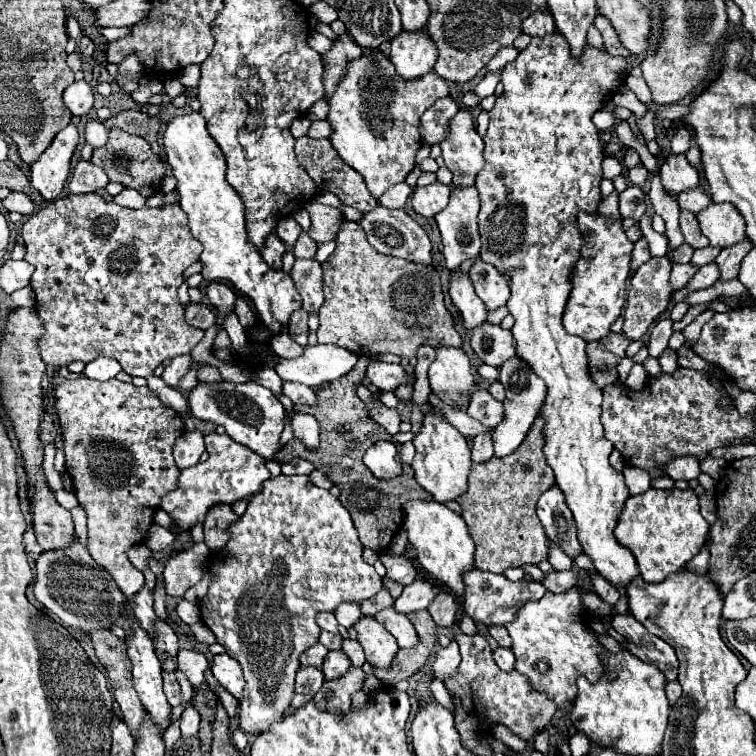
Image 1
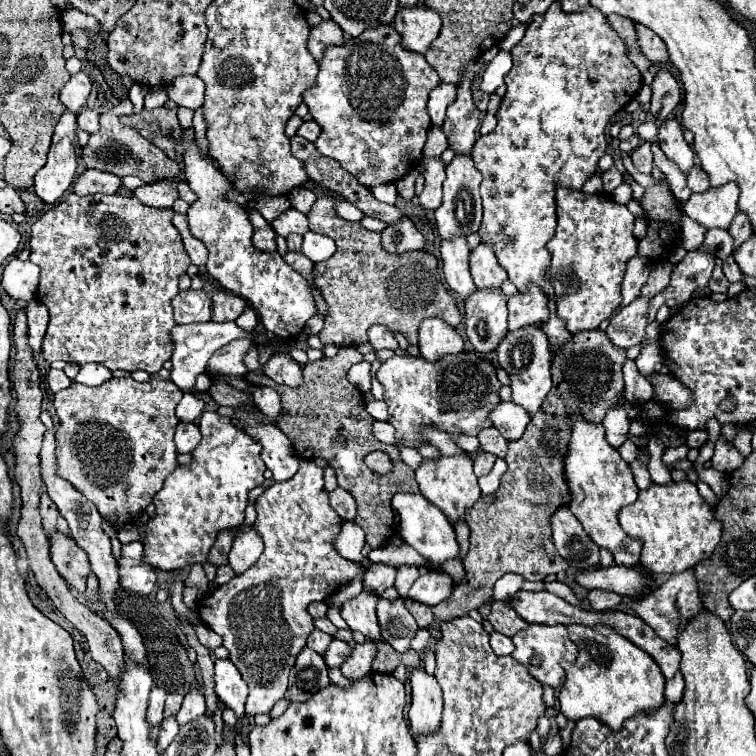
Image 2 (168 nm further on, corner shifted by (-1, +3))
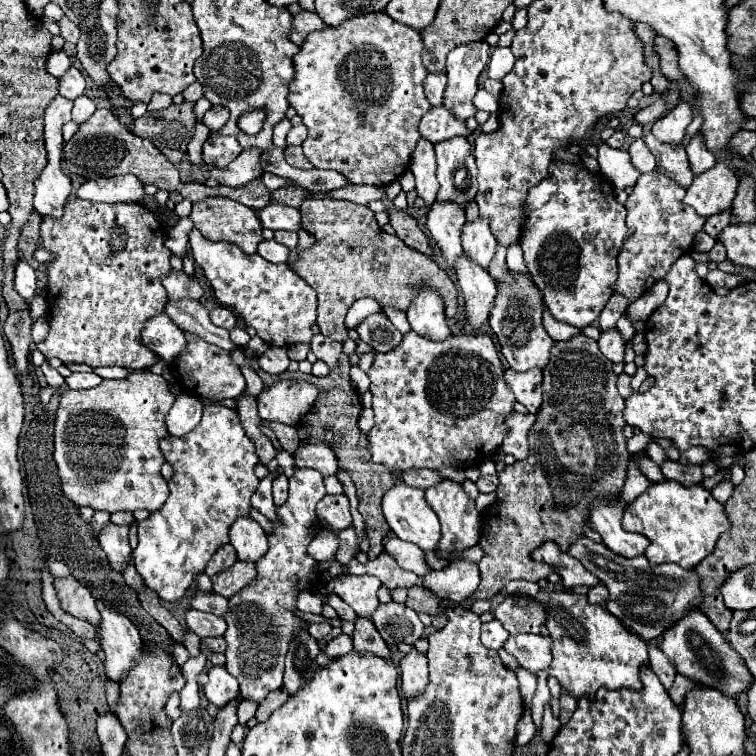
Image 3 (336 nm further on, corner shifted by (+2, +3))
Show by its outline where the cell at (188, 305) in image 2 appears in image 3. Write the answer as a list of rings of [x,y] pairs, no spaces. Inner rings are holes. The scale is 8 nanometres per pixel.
[[[171,272],[163,286],[169,294],[169,300],[199,300],[203,296],[203,288],[195,278],[189,278],[185,272]]]

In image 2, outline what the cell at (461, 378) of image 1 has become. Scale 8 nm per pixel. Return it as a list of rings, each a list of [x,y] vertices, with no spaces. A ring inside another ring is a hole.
[[[426,318],[418,326],[418,348],[426,360],[436,362],[446,354],[462,352],[464,340],[442,318]]]

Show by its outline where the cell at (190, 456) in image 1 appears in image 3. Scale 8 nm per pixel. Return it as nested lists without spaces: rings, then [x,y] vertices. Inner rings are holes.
[[[183,394],[177,396],[177,402],[173,404],[169,416],[167,416],[167,430],[171,436],[187,436],[201,420],[201,402],[195,396]]]

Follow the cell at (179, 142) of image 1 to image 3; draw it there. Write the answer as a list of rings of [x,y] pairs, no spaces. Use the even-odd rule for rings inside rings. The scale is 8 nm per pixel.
[[[197,228],[189,232],[189,246],[193,260],[203,268],[213,286],[217,300],[233,308],[247,326],[257,330],[259,338],[271,346],[291,346],[311,340],[311,326],[317,318],[317,294],[287,264],[273,264],[259,254],[245,254],[229,242],[205,240]]]

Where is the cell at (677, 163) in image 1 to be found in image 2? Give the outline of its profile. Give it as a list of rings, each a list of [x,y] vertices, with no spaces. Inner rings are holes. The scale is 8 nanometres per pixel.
[[[676,118],[666,120],[658,128],[658,144],[664,150],[664,154],[682,168],[682,172],[688,172],[694,166],[694,152],[690,144],[684,140],[684,130],[680,120]]]

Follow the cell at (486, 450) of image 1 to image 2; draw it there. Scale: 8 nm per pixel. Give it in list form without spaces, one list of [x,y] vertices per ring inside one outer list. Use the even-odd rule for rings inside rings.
[[[478,452],[478,454],[474,456],[474,474],[476,474],[478,478],[480,478],[480,476],[486,476],[486,474],[492,470],[494,462],[496,462],[496,458],[494,458],[492,454],[488,454],[488,452]]]

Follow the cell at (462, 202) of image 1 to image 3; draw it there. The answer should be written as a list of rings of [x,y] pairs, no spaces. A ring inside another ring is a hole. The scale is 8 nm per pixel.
[[[451,138],[435,144],[435,154],[437,154],[437,180],[441,186],[437,192],[437,202],[441,204],[453,202],[465,208],[469,202],[475,200],[477,194],[477,168],[475,158],[471,154],[471,144],[467,142],[467,138]]]

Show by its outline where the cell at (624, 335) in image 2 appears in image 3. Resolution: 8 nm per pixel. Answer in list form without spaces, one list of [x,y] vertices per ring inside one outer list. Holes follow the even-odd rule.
[[[611,328],[609,332],[601,332],[599,338],[599,350],[611,360],[611,362],[623,362],[625,358],[625,344],[627,340],[617,328]]]

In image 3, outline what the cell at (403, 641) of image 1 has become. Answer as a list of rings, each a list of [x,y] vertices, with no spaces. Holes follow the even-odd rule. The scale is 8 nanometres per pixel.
[[[399,602],[379,604],[379,608],[373,612],[371,620],[373,620],[375,628],[379,630],[381,638],[389,646],[397,646],[401,642],[415,644],[425,634],[423,632],[425,626],[419,620],[419,614]]]

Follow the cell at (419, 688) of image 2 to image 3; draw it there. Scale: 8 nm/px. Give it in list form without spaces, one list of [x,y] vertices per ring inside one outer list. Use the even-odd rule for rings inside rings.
[[[415,648],[401,660],[401,688],[405,694],[405,700],[411,700],[413,696],[421,694],[425,686],[429,684],[429,664],[427,656],[419,654]]]

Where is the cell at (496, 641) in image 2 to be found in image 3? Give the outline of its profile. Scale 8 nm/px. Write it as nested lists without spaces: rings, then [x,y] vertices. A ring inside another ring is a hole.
[[[497,620],[481,626],[481,642],[483,642],[483,646],[489,648],[489,650],[499,650],[499,648],[503,648],[503,644],[505,644],[507,638],[509,638],[509,632],[507,632]]]

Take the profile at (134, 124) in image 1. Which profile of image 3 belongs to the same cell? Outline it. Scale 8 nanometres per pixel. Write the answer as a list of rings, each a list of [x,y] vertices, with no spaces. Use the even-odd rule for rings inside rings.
[[[181,102],[163,110],[145,112],[141,118],[133,120],[131,132],[151,140],[173,164],[177,164],[187,152],[187,144],[195,132],[193,126],[193,104]]]

